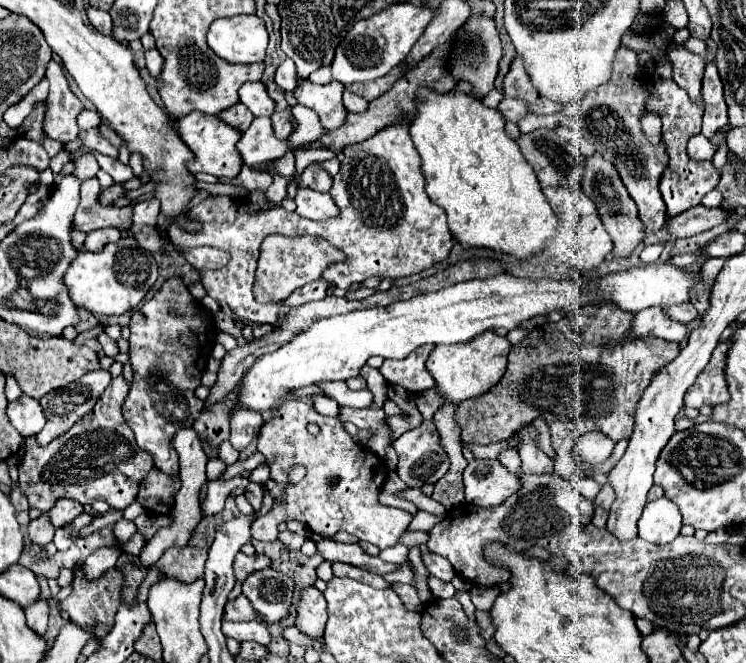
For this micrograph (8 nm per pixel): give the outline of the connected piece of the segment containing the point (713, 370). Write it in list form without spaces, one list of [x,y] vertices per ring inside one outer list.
[[[729,340],[717,344],[709,364],[685,394],[685,406],[689,408],[701,408],[703,404],[717,406],[729,400],[729,390],[725,384],[725,352],[729,352]]]

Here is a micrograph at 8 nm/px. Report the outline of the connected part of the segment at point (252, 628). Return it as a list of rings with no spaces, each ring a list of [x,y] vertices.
[[[223,620],[223,634],[231,636],[239,642],[253,640],[257,644],[267,646],[271,642],[271,634],[265,622],[227,622]]]

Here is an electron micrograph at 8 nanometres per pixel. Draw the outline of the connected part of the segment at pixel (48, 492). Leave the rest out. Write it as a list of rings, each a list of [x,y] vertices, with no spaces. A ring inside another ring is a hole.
[[[123,376],[113,378],[95,408],[47,446],[39,446],[35,436],[25,438],[27,452],[19,462],[19,486],[31,508],[49,512],[59,498],[71,498],[81,504],[105,500],[115,510],[123,510],[135,502],[139,482],[153,468],[153,458],[137,446],[131,428],[121,416],[121,404],[129,388]]]

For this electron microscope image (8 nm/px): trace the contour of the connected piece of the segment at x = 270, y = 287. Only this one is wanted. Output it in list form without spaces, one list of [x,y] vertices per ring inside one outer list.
[[[267,236],[261,244],[261,256],[257,266],[257,278],[253,284],[253,294],[261,304],[279,304],[289,294],[303,284],[309,284],[313,280],[321,278],[321,272],[329,268],[329,264],[345,262],[345,254],[339,248],[333,248],[327,240],[321,240],[319,236]]]

